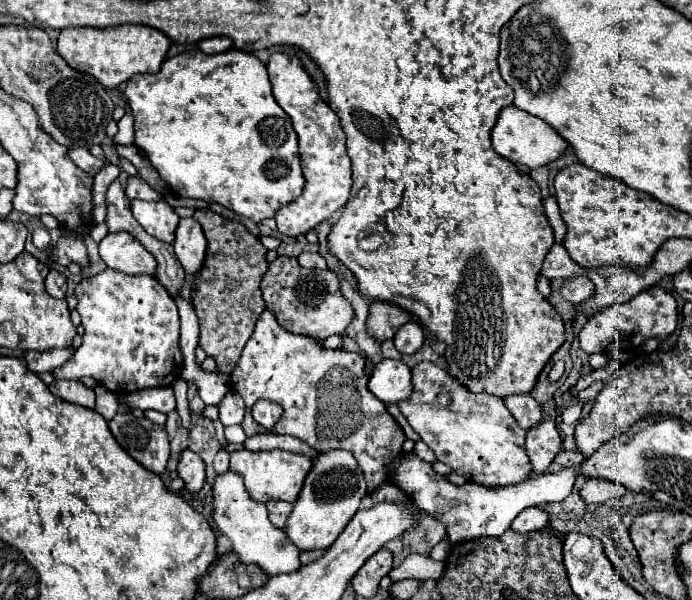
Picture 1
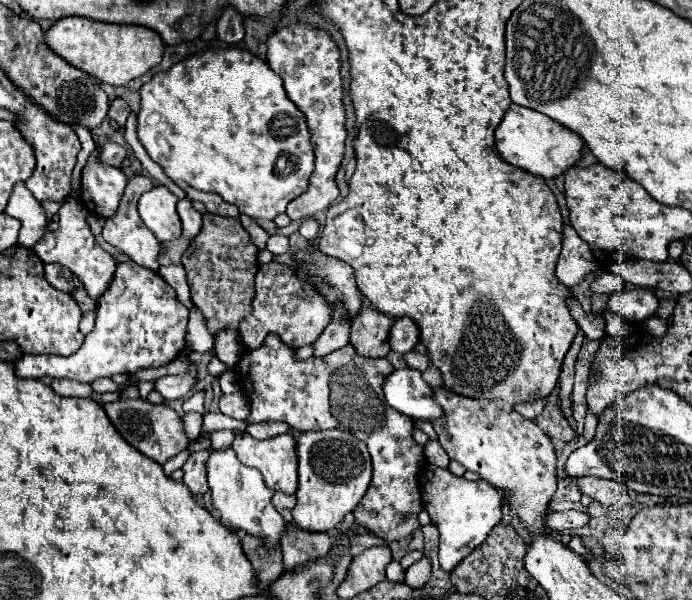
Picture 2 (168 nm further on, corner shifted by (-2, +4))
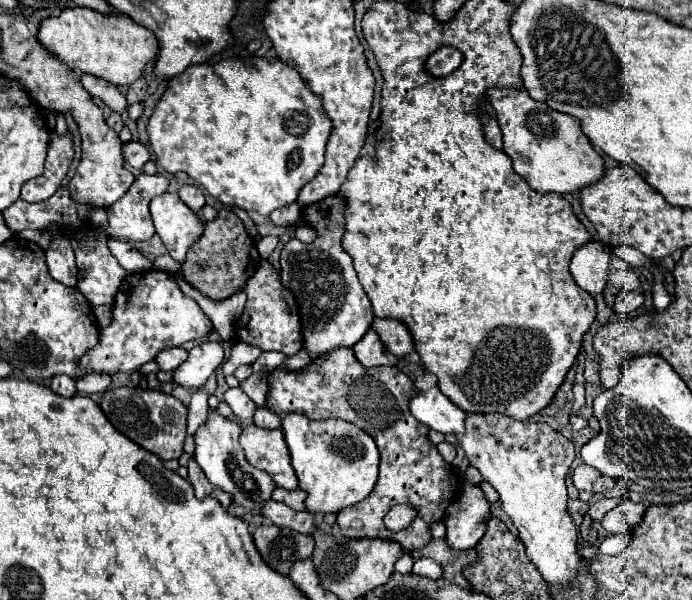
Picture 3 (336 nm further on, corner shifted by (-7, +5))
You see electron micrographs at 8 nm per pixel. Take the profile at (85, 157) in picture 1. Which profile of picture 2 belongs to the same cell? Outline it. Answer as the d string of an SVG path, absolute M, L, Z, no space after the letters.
M106 143L106 145L102 145L100 159L108 161L108 165L120 167L122 161L124 161L124 157L126 157L126 149L122 145L118 145L118 143Z

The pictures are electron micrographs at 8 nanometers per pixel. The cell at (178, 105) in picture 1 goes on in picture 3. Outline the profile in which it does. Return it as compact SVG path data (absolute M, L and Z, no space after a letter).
M225 58L219 60L215 64L193 64L189 66L183 74L177 74L169 80L165 92L161 94L161 98L155 104L155 110L147 122L147 136L149 136L149 148L155 154L157 164L165 170L165 172L187 172L193 182L201 188L205 188L213 198L217 198L219 202L223 202L225 206L239 206L243 210L253 210L259 212L263 216L269 216L273 210L293 204L297 200L299 190L317 174L317 170L323 166L323 154L325 154L325 144L331 132L331 122L327 118L327 114L323 112L321 100L317 96L313 96L309 92L309 88L303 84L299 72L287 64L283 64L279 58Z

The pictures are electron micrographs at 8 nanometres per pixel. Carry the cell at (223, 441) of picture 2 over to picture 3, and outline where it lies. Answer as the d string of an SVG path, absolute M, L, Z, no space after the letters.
M199 388L189 404L189 418L187 418L187 432L193 434L199 426L203 426L209 418L209 406L207 406L207 392Z

